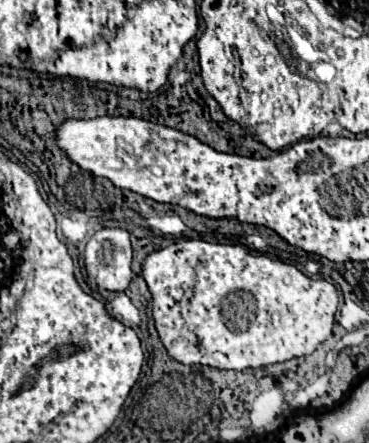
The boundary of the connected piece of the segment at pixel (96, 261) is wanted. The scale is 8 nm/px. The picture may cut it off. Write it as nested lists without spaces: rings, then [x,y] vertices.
[[[103,228],[85,246],[85,268],[91,280],[105,290],[127,290],[133,278],[131,234],[123,228]]]

